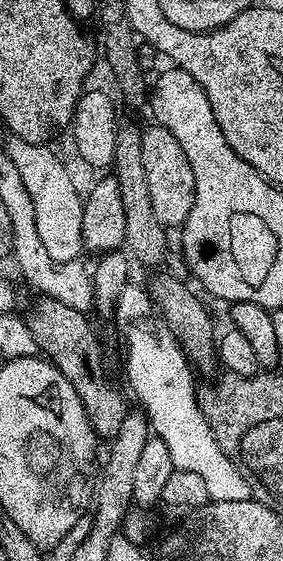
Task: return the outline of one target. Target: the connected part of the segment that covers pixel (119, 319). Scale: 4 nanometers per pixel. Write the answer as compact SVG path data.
M128 284L121 292L121 296L113 307L115 326L123 330L123 342L127 345L127 382L135 389L135 394L140 398L142 409L147 415L147 421L154 437L165 440L165 448L169 448L169 456L173 456L173 464L177 470L194 472L205 480L205 492L208 499L213 502L221 500L245 500L251 497L251 484L247 475L217 444L209 424L205 420L202 408L199 407L199 394L195 390L195 378L191 375L192 363L182 346L173 336L173 332L163 325L158 309L151 300L151 295L135 284Z

